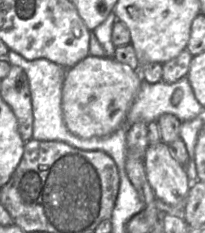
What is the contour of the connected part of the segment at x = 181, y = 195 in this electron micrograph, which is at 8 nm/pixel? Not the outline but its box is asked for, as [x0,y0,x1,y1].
[142,141,189,210]

